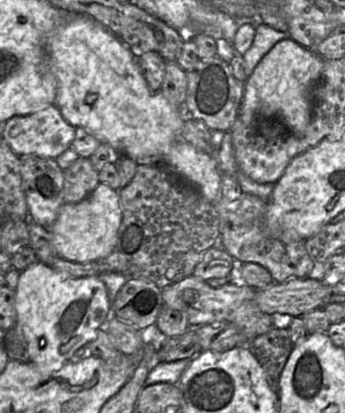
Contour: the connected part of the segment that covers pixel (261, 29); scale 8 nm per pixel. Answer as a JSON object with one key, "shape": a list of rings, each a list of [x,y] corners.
{"shape":[[[263,23],[254,26],[255,36],[253,42],[250,48],[243,54],[247,78],[252,74],[259,61],[277,42],[288,38],[288,32],[275,30]]]}

